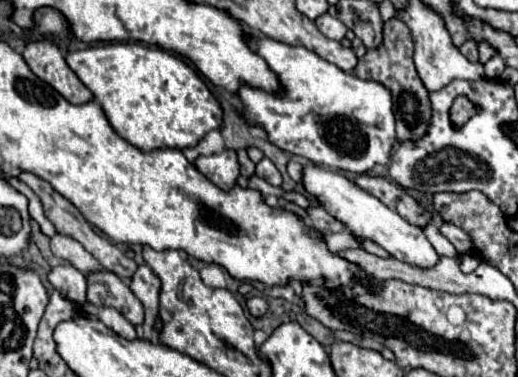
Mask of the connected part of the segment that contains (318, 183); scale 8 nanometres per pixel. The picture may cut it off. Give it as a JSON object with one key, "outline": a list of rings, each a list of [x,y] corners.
{"outline":[[[305,167],[303,169],[303,185],[311,195],[315,195],[321,201],[321,205],[333,217],[343,221],[359,241],[371,239],[377,245],[381,245],[389,255],[393,255],[395,259],[399,259],[407,265],[413,265],[413,267],[429,269],[429,267],[437,265],[439,255],[437,255],[437,251],[433,249],[433,245],[427,241],[427,237],[423,235],[423,231],[419,227],[407,223],[399,213],[393,213],[387,205],[383,205],[379,199],[375,199],[373,195],[359,189],[345,175],[341,175],[333,169]]]}

